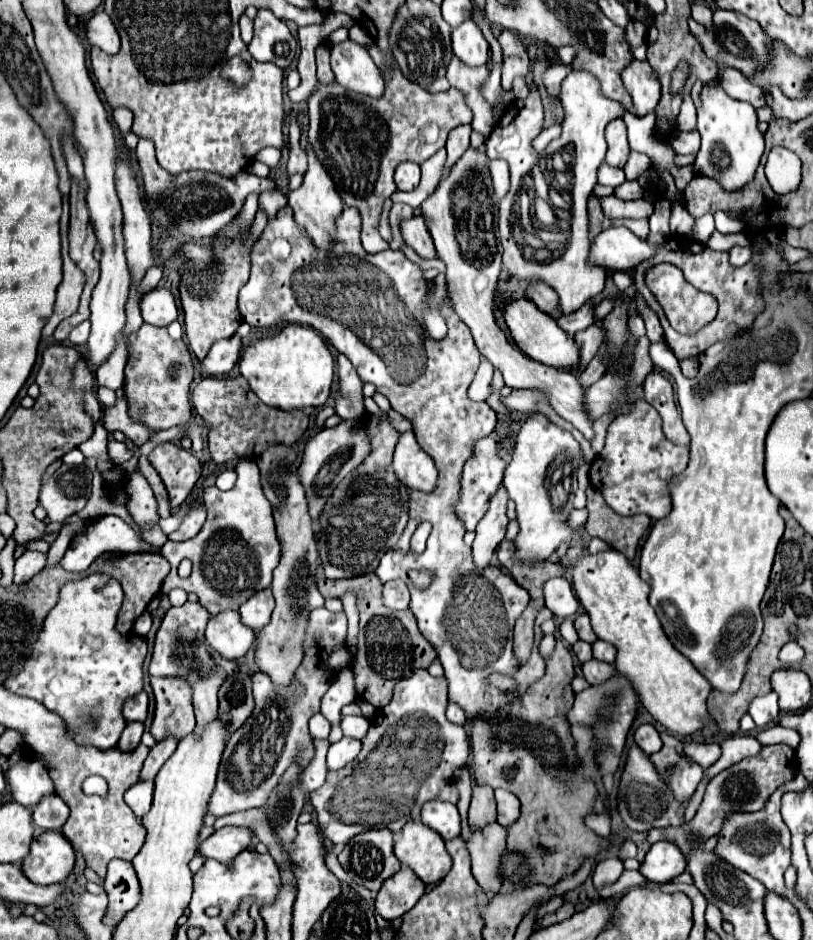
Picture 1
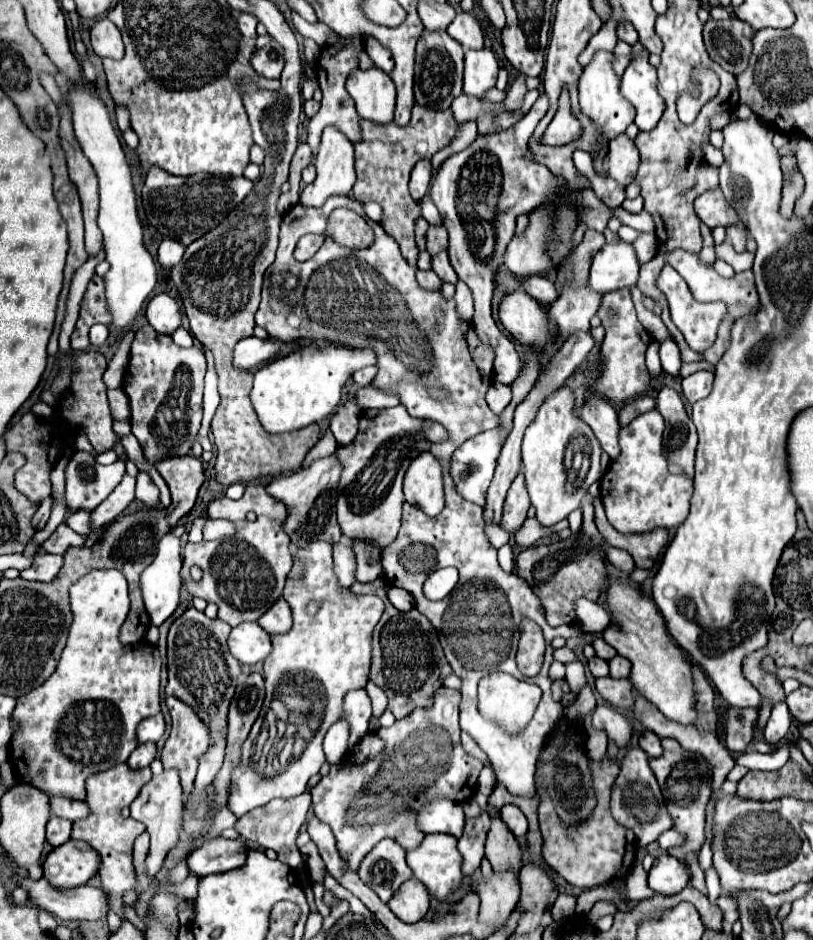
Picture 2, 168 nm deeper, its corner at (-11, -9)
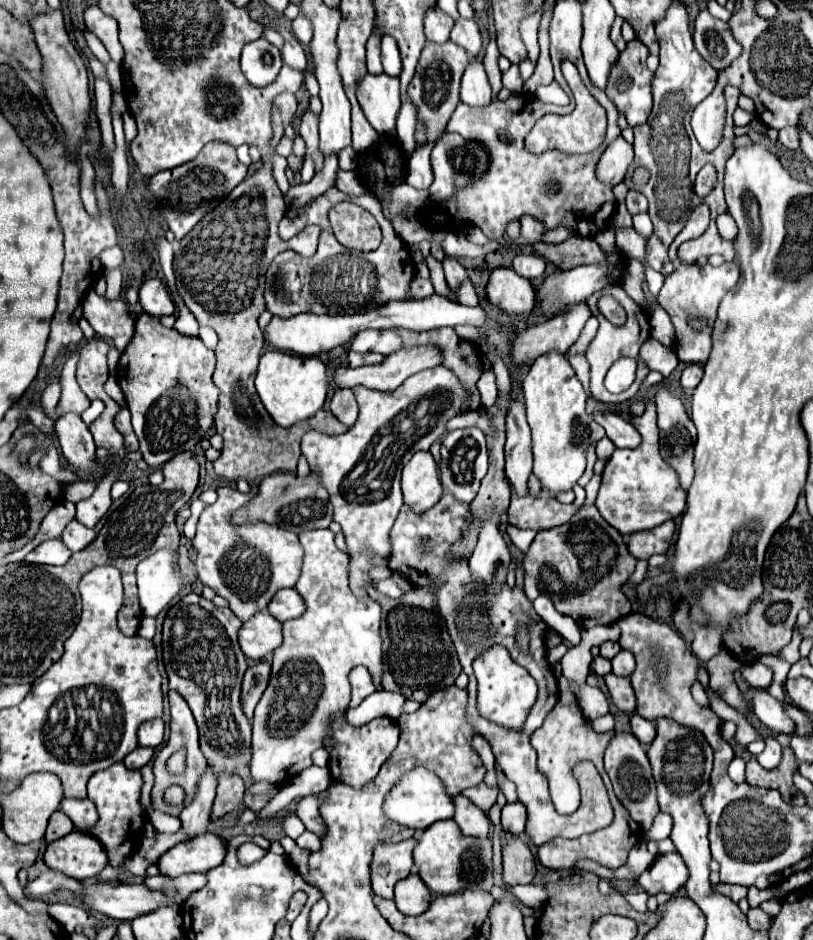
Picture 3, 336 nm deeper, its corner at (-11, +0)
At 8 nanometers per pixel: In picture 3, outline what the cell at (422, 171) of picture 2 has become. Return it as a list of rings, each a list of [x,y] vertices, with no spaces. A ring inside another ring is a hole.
[[[433,143],[417,149],[407,163],[405,181],[415,189],[429,189],[433,183],[433,171],[431,171],[431,163],[429,163],[431,147],[433,147]]]

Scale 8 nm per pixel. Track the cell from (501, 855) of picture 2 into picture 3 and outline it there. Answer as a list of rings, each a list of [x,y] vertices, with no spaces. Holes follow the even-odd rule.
[[[511,837],[503,847],[503,879],[509,887],[527,885],[533,881],[537,869],[529,847],[519,839]]]

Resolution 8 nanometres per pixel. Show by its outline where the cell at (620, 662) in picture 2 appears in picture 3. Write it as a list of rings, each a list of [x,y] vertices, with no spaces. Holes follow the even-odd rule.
[[[621,651],[611,659],[613,663],[613,673],[619,677],[629,677],[635,671],[635,657],[631,651]]]

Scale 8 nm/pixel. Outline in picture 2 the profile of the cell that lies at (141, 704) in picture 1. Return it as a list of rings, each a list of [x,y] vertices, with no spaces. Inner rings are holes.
[[[161,712],[141,720],[137,726],[139,742],[157,742],[163,736],[163,732],[165,732],[165,720],[163,720]]]

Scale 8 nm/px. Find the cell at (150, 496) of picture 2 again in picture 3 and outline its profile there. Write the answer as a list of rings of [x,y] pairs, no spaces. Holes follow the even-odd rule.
[[[139,315],[135,323],[135,335],[127,349],[121,353],[117,365],[117,381],[125,393],[127,407],[133,415],[133,429],[139,437],[143,459],[149,467],[159,467],[167,463],[181,451],[195,449],[205,433],[213,425],[213,417],[217,413],[217,397],[219,387],[213,383],[211,375],[215,369],[215,353],[203,345],[199,337],[181,335],[177,329],[167,329],[153,315]]]

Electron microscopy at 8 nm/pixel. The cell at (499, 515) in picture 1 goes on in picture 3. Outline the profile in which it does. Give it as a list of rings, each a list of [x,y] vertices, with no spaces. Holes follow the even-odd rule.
[[[513,399],[509,403],[505,431],[507,431],[505,475],[515,487],[517,495],[525,495],[527,479],[533,467],[533,455],[531,455],[531,431],[525,421],[525,403],[521,399]]]

